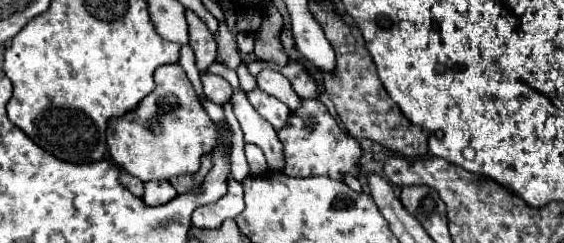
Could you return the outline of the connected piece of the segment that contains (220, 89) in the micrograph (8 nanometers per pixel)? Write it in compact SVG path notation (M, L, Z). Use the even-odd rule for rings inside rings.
M201 73L201 83L203 83L203 91L205 91L207 99L213 103L219 103L219 105L223 105L233 93L231 85L221 75Z

